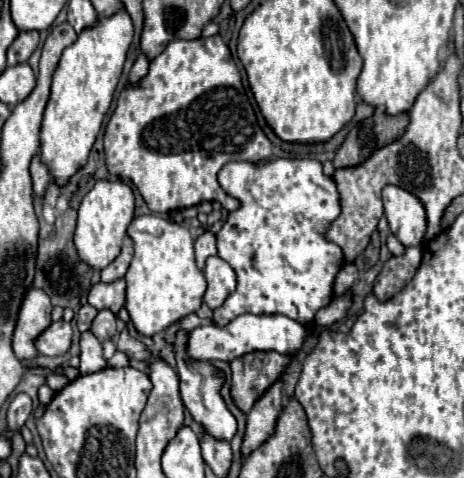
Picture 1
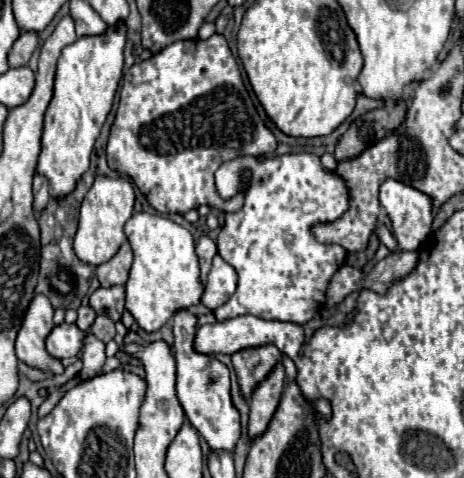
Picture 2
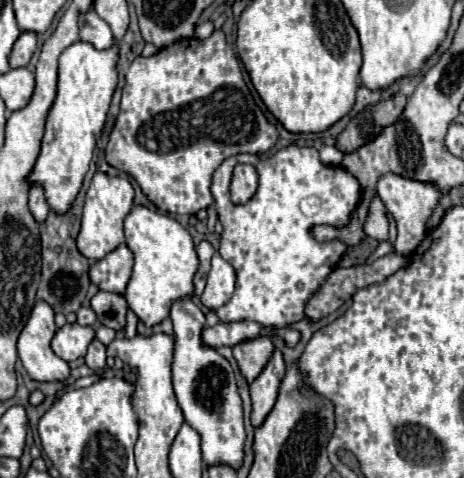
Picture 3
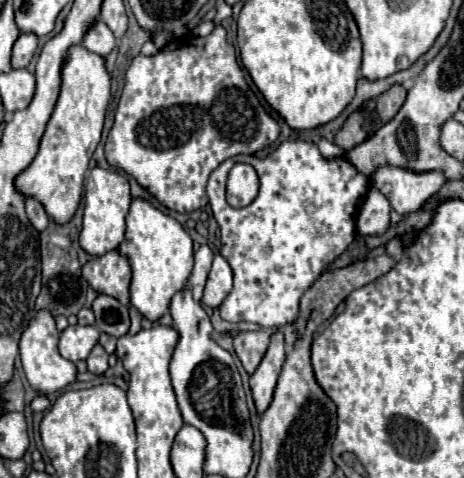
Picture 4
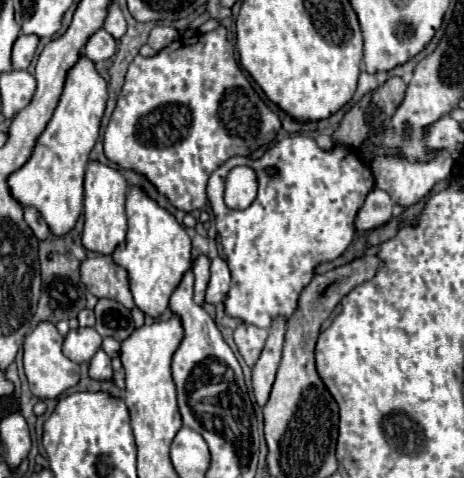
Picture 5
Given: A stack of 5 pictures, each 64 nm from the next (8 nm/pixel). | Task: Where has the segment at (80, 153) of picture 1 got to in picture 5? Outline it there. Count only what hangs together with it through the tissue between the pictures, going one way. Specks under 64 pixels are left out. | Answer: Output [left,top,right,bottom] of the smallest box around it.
[8,56,108,236]

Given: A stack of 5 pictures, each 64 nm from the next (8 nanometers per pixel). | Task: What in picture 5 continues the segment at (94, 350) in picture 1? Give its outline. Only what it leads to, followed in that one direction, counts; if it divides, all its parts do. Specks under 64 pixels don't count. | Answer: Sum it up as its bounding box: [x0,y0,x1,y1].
[90,350,114,382]

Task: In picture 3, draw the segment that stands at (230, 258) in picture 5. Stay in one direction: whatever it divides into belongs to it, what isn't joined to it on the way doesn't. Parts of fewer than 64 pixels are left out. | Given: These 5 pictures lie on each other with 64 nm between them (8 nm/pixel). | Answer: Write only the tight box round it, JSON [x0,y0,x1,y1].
[210,146,362,326]

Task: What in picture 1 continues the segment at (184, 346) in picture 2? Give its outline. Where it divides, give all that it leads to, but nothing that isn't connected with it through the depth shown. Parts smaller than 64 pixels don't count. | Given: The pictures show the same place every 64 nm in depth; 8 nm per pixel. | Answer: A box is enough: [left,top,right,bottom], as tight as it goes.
[176,330,236,442]

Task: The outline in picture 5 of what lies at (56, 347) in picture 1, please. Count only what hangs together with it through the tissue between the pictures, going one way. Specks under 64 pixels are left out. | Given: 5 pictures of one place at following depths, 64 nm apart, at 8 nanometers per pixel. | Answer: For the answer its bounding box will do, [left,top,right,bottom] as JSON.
[64,328,102,364]

